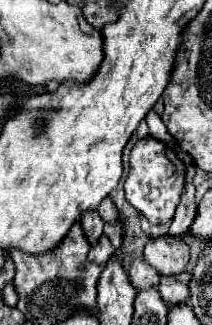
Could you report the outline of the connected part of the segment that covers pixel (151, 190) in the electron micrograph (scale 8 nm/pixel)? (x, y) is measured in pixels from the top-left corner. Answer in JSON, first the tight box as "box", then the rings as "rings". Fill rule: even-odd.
{"box":[125,136,185,224],"rings":[[[145,136],[133,146],[129,174],[125,178],[125,198],[151,224],[171,222],[171,218],[175,216],[175,208],[181,200],[183,186],[185,186],[185,164],[179,160],[173,148],[155,140],[153,136]]]}

